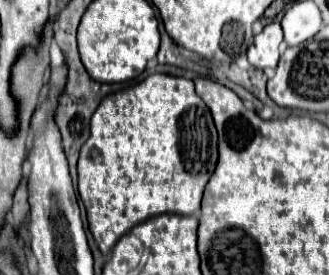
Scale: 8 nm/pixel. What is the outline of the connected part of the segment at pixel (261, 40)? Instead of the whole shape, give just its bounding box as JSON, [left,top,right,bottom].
[249,23,283,71]

